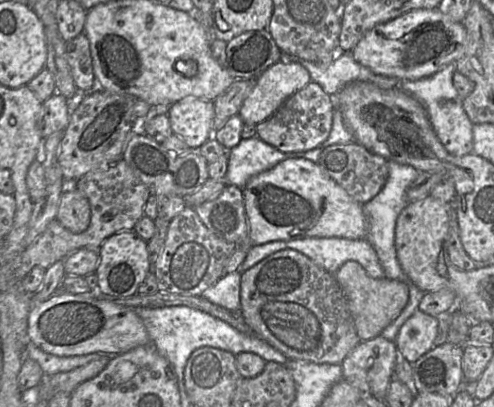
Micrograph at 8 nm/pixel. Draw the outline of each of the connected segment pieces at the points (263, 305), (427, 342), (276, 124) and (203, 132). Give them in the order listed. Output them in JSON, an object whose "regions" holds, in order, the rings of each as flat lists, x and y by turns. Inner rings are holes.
{"regions":[[[294,249,277,251,242,273,240,312,256,336,289,360,341,365,361,342,335,275]],[[417,309,398,332,395,343,399,357,415,363,437,344,438,333,439,318]],[[311,81,290,96,267,120,256,126,257,136,281,152,303,152,321,146,329,137,335,103,319,84]],[[185,98,172,104,167,116,174,134,181,137,192,150,199,150,214,134,213,101]]]}

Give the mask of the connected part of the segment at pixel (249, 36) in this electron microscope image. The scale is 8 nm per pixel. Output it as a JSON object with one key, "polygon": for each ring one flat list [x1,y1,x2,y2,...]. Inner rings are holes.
{"polygon":[[268,30,245,32,227,44,228,71,236,80,256,79,287,57]]}

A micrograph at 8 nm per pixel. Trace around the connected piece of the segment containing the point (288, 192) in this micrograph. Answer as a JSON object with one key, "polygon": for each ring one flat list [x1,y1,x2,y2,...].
{"polygon":[[288,158,252,177,243,188,249,221,249,241,240,244,224,267,224,276,239,270,249,248,275,240,340,237,365,239,367,219,363,204,353,199,313,161]]}

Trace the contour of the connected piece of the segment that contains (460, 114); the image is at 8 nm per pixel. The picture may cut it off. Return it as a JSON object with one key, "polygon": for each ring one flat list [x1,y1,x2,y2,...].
{"polygon":[[450,63,434,74,417,80,401,80,395,88,414,96,426,109,429,121,444,148,453,156,463,156,473,151,472,125,466,114,462,100,453,85,455,63]]}

